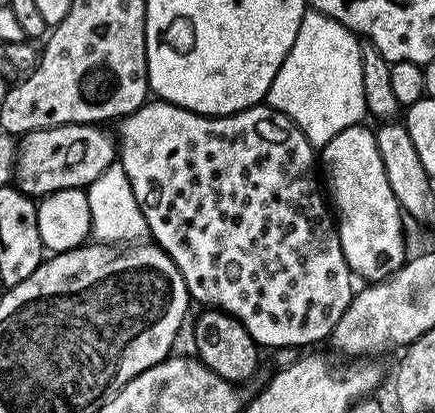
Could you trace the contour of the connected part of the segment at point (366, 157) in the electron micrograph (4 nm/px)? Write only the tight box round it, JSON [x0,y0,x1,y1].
[321,124,409,281]

